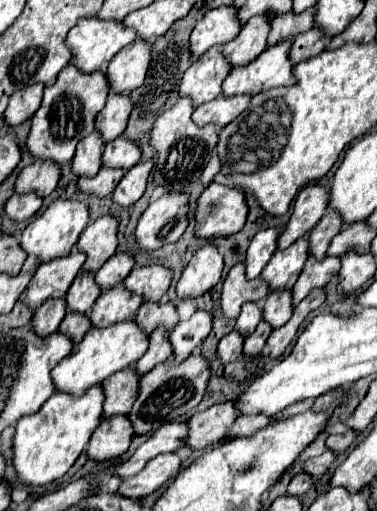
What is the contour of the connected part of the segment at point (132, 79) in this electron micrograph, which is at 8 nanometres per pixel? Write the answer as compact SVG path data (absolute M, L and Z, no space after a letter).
M133 41L113 57L107 67L109 91L119 95L129 95L145 81L145 73L149 67L149 49L151 45L141 45L141 41Z

